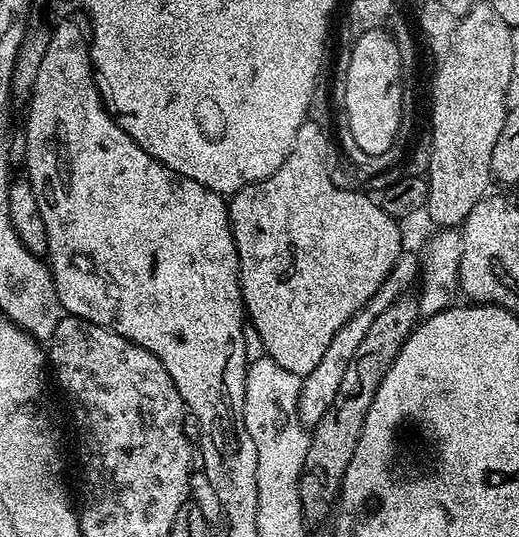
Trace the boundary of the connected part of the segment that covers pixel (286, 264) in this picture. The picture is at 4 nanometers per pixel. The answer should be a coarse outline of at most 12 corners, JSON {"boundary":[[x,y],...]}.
{"boundary":[[302,123],[229,196],[248,322],[312,373],[404,253]]}

